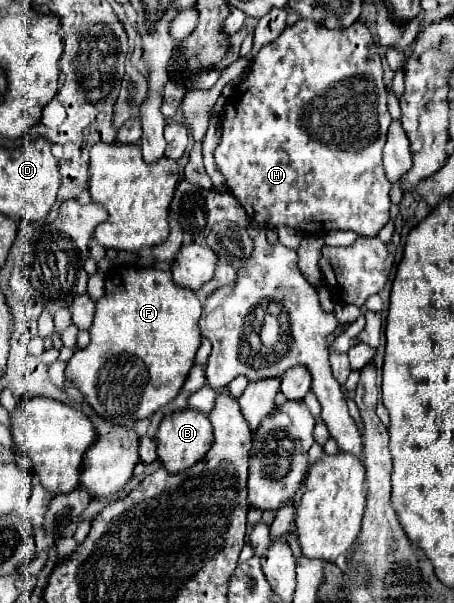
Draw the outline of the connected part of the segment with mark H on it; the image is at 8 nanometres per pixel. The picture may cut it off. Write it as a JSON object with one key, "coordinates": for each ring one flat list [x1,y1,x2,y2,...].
{"coordinates":[[300,19,292,27,284,27,278,39,264,45,256,57,252,59,252,65,248,67,244,79,238,83,234,93,224,103,224,113,220,117,220,143,214,149,214,161,216,169,224,175,226,185,230,193,242,203,248,217,256,221,262,227,274,229,280,225,294,227,304,233,326,233,332,229,350,229,358,233,360,237,374,237,378,231,388,223,390,215,390,181,386,179,384,167,382,167,382,149,386,143,388,127,392,123,388,107,386,107,386,87,384,87,384,71,380,65,380,57,376,53,374,39,368,31,368,27,358,19,348,29,326,29,322,23,314,23,314,19]]}

